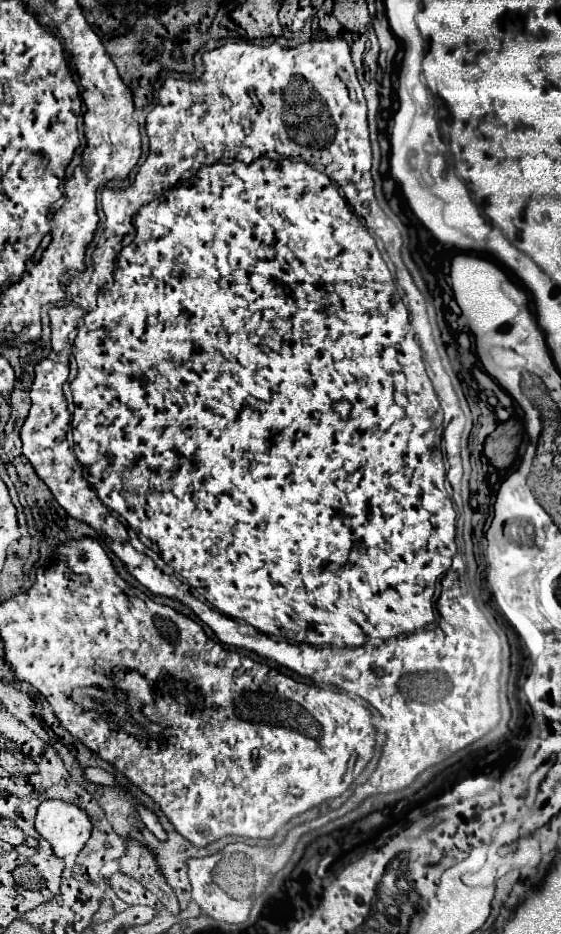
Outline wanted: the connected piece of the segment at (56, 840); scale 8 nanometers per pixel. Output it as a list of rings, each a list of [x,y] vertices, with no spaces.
[[[49,799],[37,809],[35,829],[51,843],[53,855],[63,859],[83,849],[91,835],[91,821],[83,809],[59,799]]]

